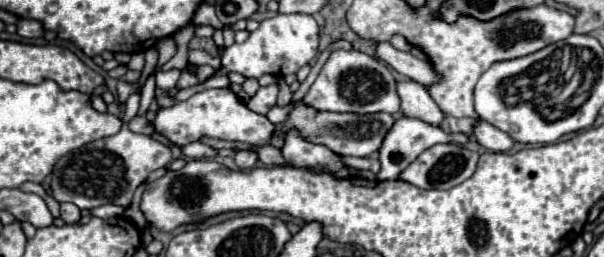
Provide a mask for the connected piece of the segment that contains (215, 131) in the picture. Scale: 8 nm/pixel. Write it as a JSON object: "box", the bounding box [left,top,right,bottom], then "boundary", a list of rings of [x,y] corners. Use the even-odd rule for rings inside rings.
{"box":[154,88,274,146],"boundary":[[[230,88],[202,90],[202,92],[196,92],[194,96],[190,96],[186,102],[178,102],[170,108],[160,108],[156,114],[156,120],[154,120],[154,128],[158,134],[168,138],[176,146],[186,146],[204,136],[264,146],[270,142],[270,136],[274,132],[274,124],[270,124],[266,116],[254,114],[244,102],[238,100],[238,96]]]}

